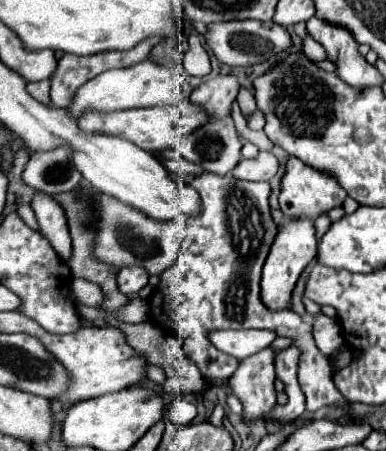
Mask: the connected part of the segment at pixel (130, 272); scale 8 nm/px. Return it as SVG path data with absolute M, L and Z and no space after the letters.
M129 266L125 270L121 270L117 274L117 288L127 294L127 296L133 296L137 294L149 280L149 274L145 272L145 268L139 268L139 266Z

